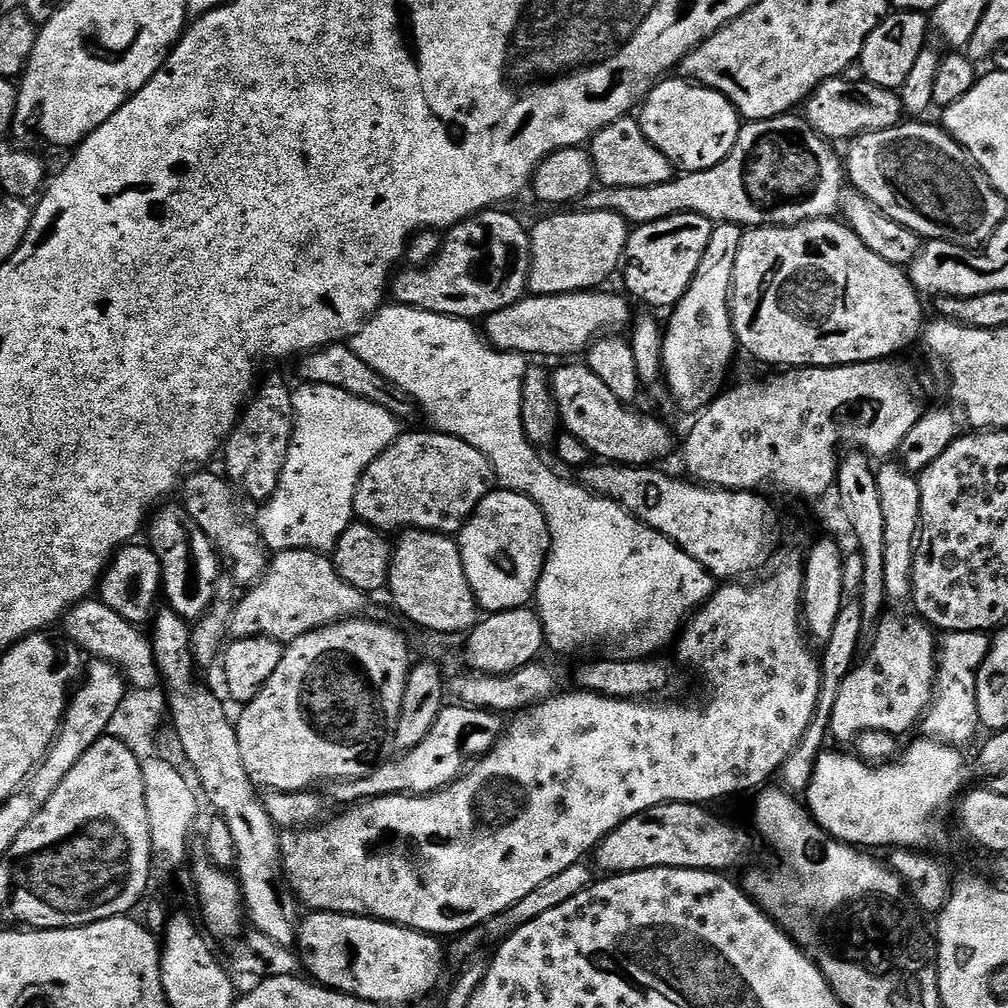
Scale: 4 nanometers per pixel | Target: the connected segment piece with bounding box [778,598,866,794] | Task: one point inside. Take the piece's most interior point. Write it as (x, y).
(839, 658)

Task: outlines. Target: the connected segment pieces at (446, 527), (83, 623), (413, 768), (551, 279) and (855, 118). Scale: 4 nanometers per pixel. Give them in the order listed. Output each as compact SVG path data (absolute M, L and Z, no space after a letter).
M405 431L381 456L370 462L354 494L354 516L359 523L368 524L385 534L396 534L413 528L423 532L456 534L474 514L482 498L493 491L494 477L490 462L486 462L486 458L474 450L474 446L447 436L444 432L427 431Z
M81 600L70 611L64 613L62 627L68 631L71 643L79 648L81 653L88 655L89 652L89 657L113 664L133 689L157 687L160 672L156 669L151 639L145 633L143 636L140 633L143 631L137 625L126 622L122 614L114 614L114 610L110 610L110 606L106 606L103 600Z
M459 702L453 703L453 705L453 708L452 705L446 706L440 711L434 726L426 734L426 738L422 738L422 742L418 746L414 746L409 752L397 755L395 757L397 760L385 759L362 778L329 783L327 795L329 797L332 795L338 803L344 804L340 806L352 806L357 802L375 800L378 796L429 796L431 792L440 792L447 784L453 784L464 771L466 762L486 755L495 746L506 727L505 721L495 712L483 708L470 708Z
M564 210L561 216L548 216L545 220L540 220L536 225L530 228L530 255L528 257L528 292L534 296L557 296L563 292L582 292L585 290L596 290L601 287L600 284L612 271L621 267L624 259L624 247L628 241L628 233L630 225L627 220L621 218L613 212L589 212L587 210L579 210L580 212L570 212L574 210Z
M844 79L827 80L816 85L802 108L802 115L815 132L829 142L849 141L863 132L886 130L901 123L899 91L874 86L867 80L848 82Z

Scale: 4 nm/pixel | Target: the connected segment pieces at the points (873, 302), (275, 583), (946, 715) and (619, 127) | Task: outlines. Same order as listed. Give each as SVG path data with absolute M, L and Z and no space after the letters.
M836 218L807 220L801 224L788 224L784 228L769 226L766 228L749 228L745 231L742 242L738 246L738 258L734 258L734 274L732 275L732 329L736 335L737 345L744 348L756 360L764 364L781 364L781 369L797 368L837 368L843 364L865 364L871 360L887 360L895 357L912 339L922 332L924 308L920 305L921 293L916 291L907 271L899 264L886 262L886 258L878 258L858 234L854 234L847 224Z
M310 550L275 553L263 576L245 592L248 593L239 597L232 613L231 635L268 636L281 642L291 642L307 632L359 617L366 600L365 593L340 577L325 553Z
M947 632L938 642L936 684L932 701L925 712L921 729L929 739L940 740L953 747L965 747L980 728L977 712L977 672L988 653L989 637L982 632Z
M636 118L615 120L595 132L590 141L590 155L597 181L605 188L654 186L674 176L672 163L642 134L640 121Z

